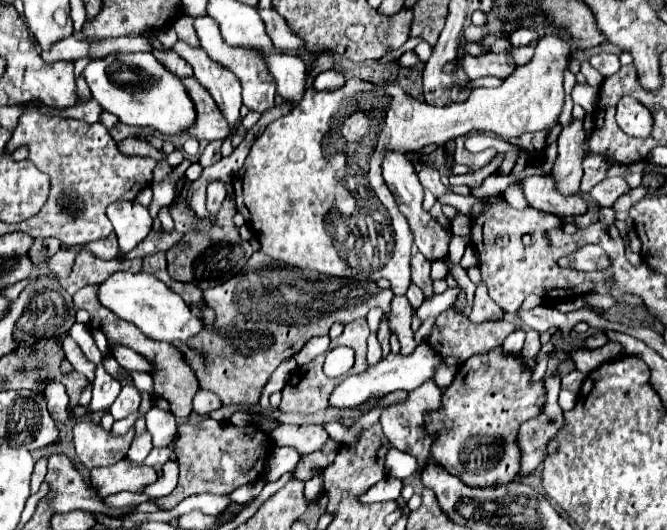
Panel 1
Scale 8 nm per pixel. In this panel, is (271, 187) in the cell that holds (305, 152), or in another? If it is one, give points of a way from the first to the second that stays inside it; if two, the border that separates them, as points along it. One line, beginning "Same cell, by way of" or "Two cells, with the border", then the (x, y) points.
Same cell, by way of (310, 157), (296, 169)

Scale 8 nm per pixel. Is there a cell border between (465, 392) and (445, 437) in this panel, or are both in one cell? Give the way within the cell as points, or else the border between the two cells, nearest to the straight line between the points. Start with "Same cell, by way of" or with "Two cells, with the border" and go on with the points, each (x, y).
Same cell, by way of (472, 408)

